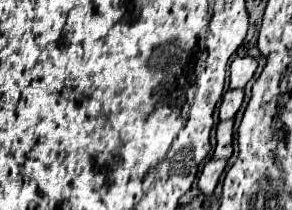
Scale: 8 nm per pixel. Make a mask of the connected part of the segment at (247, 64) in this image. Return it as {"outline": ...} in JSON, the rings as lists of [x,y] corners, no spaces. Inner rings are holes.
{"outline":[[[251,56],[235,58],[231,62],[231,88],[245,88],[257,70],[257,60]]]}

